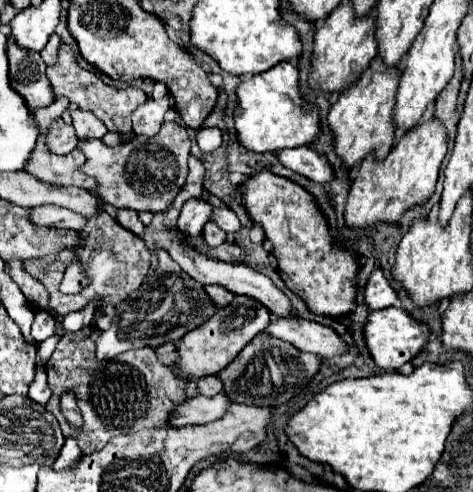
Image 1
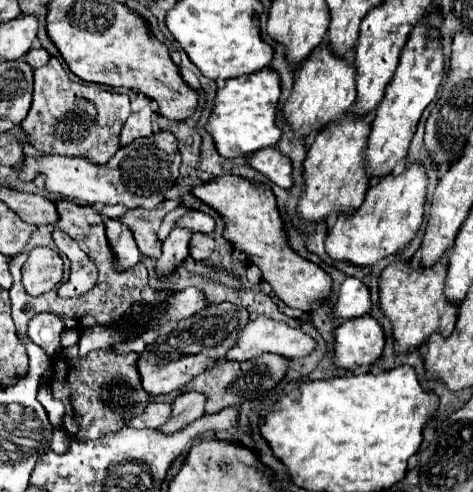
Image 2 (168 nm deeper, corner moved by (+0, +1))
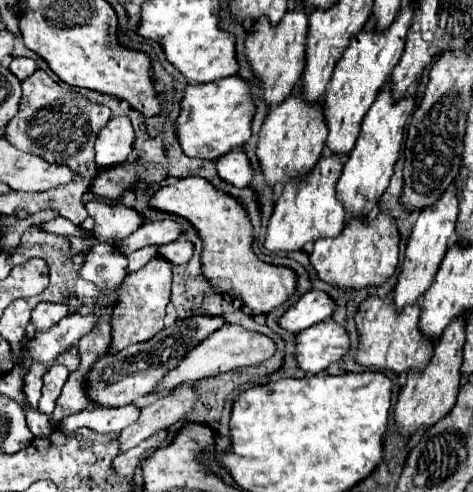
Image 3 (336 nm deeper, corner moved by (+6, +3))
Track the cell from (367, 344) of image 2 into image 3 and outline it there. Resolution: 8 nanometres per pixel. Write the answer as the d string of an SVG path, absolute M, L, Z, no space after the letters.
M334 320L318 322L294 336L296 364L300 370L318 374L348 352L348 332Z

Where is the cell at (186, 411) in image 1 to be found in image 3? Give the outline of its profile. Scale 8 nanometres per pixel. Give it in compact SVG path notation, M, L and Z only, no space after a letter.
M130 404L130 406L122 406L122 408L114 408L114 410L84 410L80 414L68 416L64 420L64 428L66 430L76 430L76 428L92 428L100 434L118 434L120 430L124 430L126 426L130 426L130 422L134 422L134 418L138 418L140 410Z

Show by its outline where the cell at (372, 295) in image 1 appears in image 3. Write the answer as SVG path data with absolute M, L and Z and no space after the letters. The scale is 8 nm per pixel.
M310 290L304 296L300 296L276 322L286 332L296 334L298 330L306 330L312 324L328 320L334 308L336 304L324 292Z

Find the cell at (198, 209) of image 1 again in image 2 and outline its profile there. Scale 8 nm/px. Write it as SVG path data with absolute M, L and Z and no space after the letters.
M174 228L168 234L168 238L164 240L164 254L156 260L158 274L170 274L184 262L184 258L188 256L192 234L194 232L190 228Z

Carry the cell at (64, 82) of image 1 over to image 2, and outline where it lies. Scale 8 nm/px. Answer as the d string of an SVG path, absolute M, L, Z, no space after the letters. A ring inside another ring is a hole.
M50 58L50 62L42 68L36 68L34 76L34 100L32 108L22 122L24 132L28 132L28 140L34 148L46 154L68 154L68 156L88 156L100 164L108 162L120 148L120 130L130 116L130 98L126 94L104 90L98 84L88 82L72 82L68 72L64 70L58 58ZM76 98L88 98L96 104L98 114L96 118L86 118L82 112L72 112L72 104ZM38 100L46 100L46 106L40 108L38 114Z

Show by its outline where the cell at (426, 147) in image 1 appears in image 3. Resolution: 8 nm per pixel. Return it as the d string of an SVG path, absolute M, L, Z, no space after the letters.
M378 212L372 222L358 222L358 218L350 220L350 224L342 230L342 234L338 234L338 238L322 238L314 242L310 264L320 280L340 290L362 290L380 286L396 270L398 242L400 236L394 220L386 212Z

